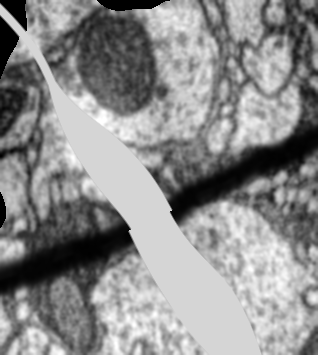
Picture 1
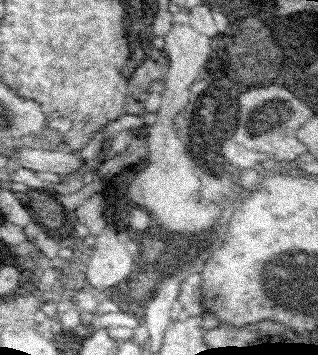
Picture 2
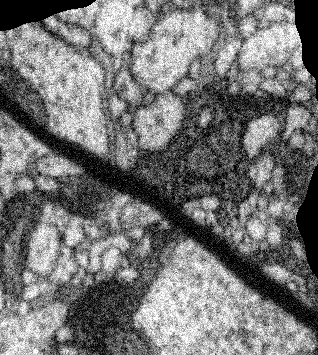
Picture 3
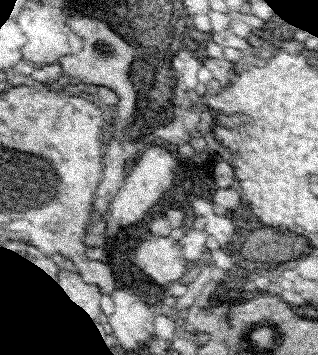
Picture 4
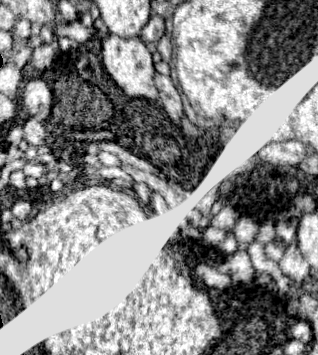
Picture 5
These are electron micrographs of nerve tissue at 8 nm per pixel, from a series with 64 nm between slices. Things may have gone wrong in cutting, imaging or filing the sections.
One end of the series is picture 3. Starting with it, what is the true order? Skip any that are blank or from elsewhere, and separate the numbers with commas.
3, 5, 1, 4, 2

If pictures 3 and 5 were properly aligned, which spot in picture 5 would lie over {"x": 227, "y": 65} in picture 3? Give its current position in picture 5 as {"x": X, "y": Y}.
{"x": 68, "y": 20}

